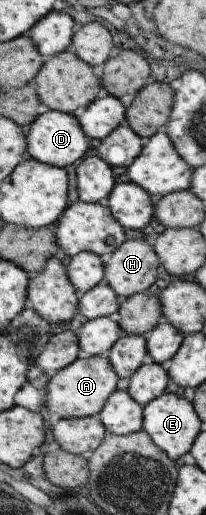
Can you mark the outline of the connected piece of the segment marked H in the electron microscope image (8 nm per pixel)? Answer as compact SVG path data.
M145 238L125 241L104 258L104 283L113 288L118 302L143 293L157 282L159 256Z

